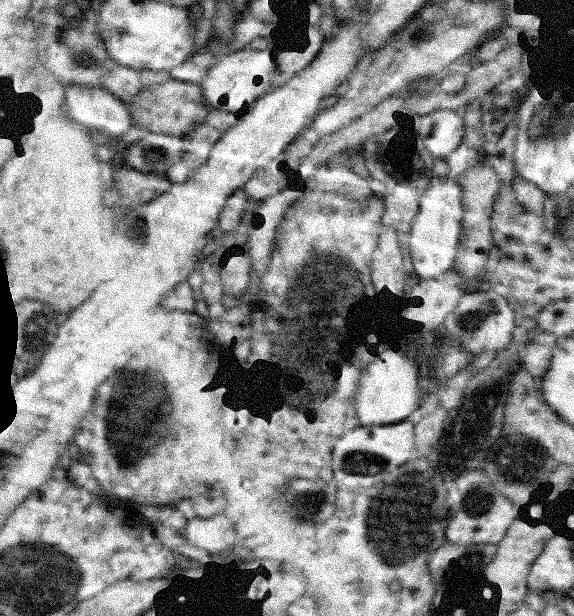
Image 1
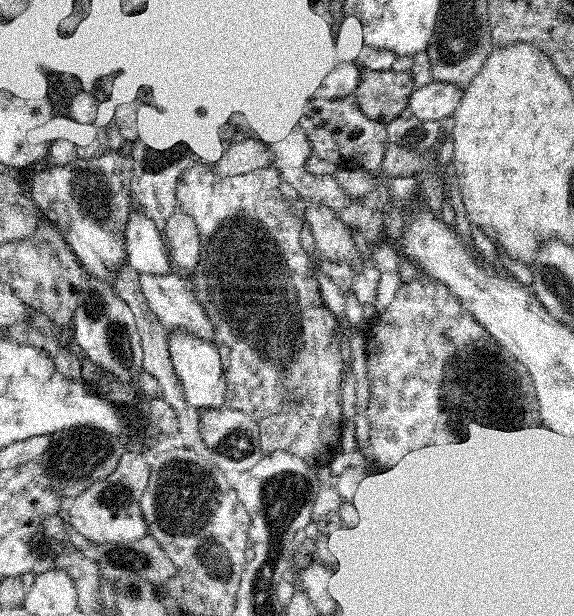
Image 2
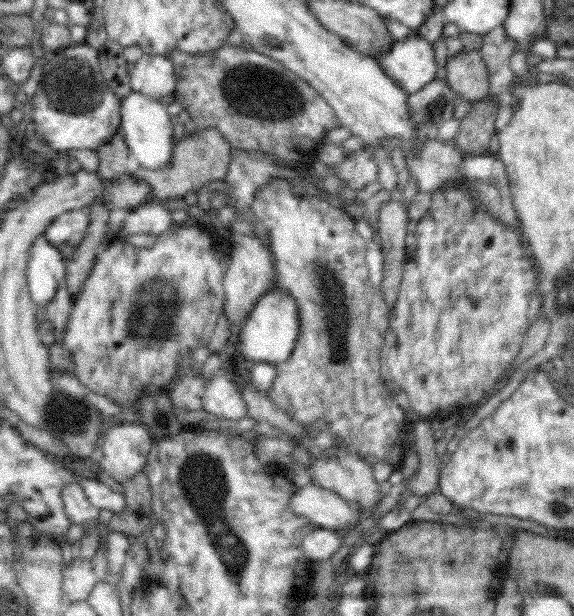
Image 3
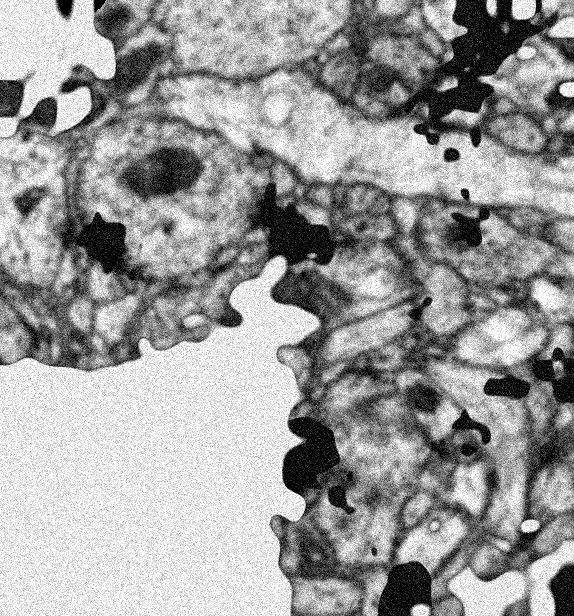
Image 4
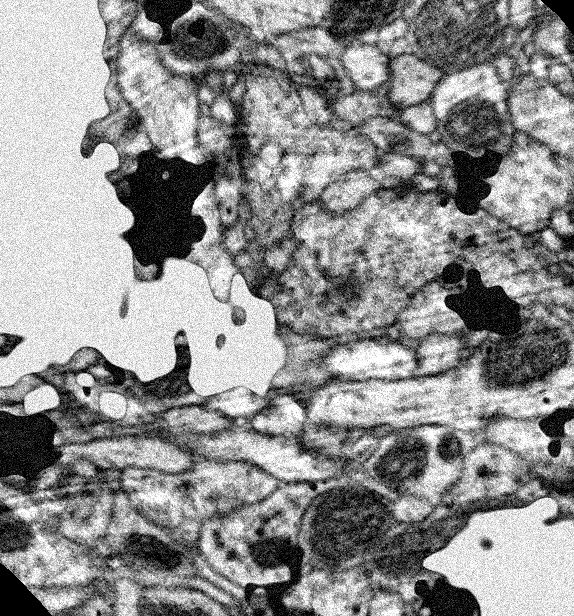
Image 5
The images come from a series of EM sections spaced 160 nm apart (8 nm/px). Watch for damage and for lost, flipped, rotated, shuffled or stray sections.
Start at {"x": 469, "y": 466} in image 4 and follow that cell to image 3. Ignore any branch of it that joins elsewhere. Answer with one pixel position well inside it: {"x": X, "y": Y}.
{"x": 64, "y": 232}

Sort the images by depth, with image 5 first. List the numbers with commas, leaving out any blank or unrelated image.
5, 2, 1, 4, 3

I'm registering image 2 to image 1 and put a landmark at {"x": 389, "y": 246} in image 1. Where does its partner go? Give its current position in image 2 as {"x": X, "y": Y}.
{"x": 180, "y": 225}

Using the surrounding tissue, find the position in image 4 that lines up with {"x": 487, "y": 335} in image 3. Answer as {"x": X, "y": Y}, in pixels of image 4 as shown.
{"x": 139, "y": 166}

